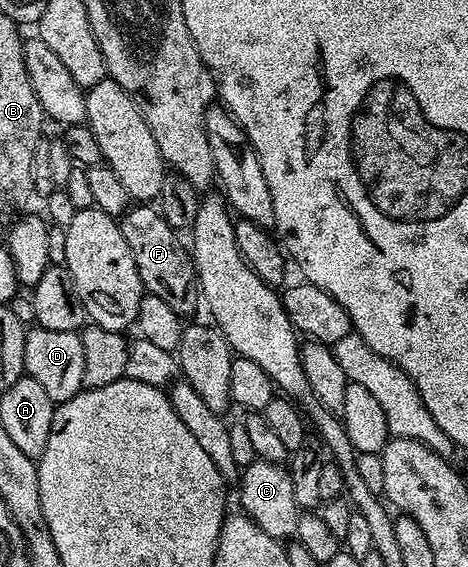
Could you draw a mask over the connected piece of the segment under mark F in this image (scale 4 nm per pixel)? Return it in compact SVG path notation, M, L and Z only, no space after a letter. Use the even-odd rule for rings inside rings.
M133 205L120 216L121 232L135 257L135 269L139 269L142 288L148 294L160 297L175 309L175 313L188 317L199 305L197 270L186 240L161 216L153 205Z

